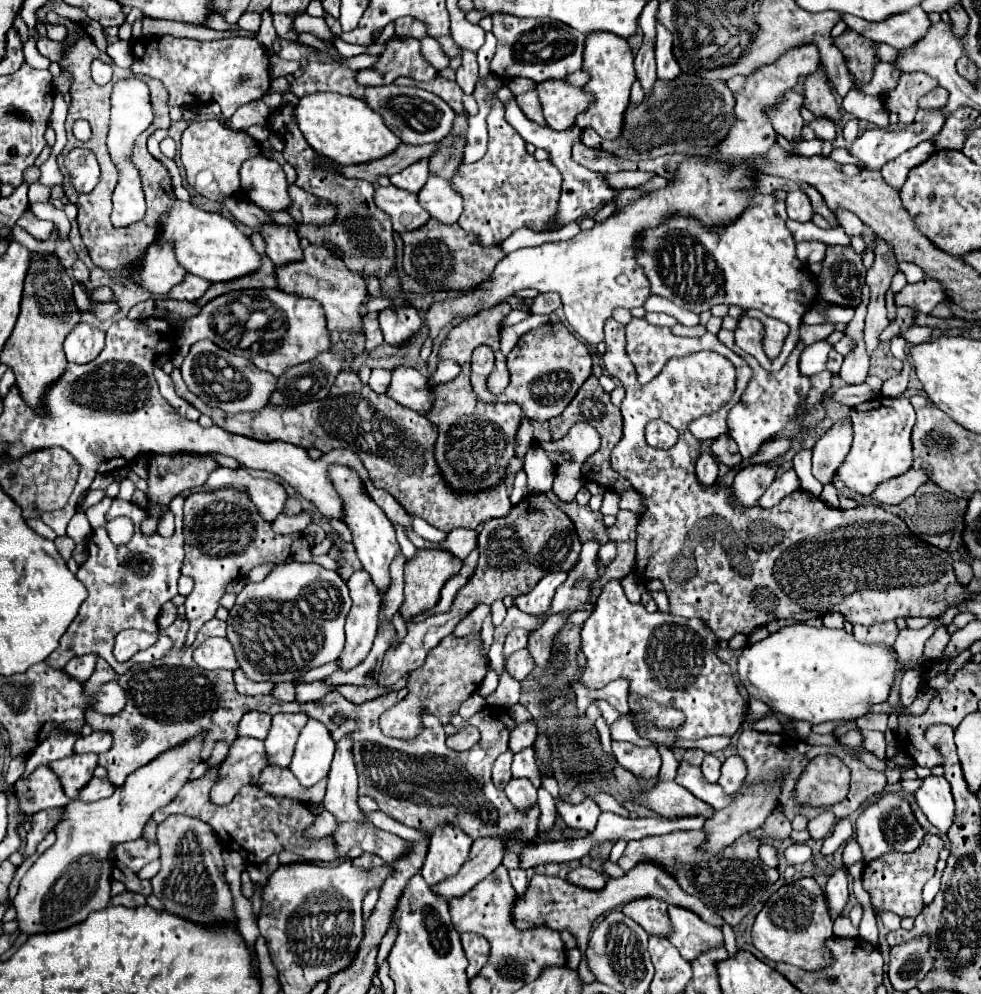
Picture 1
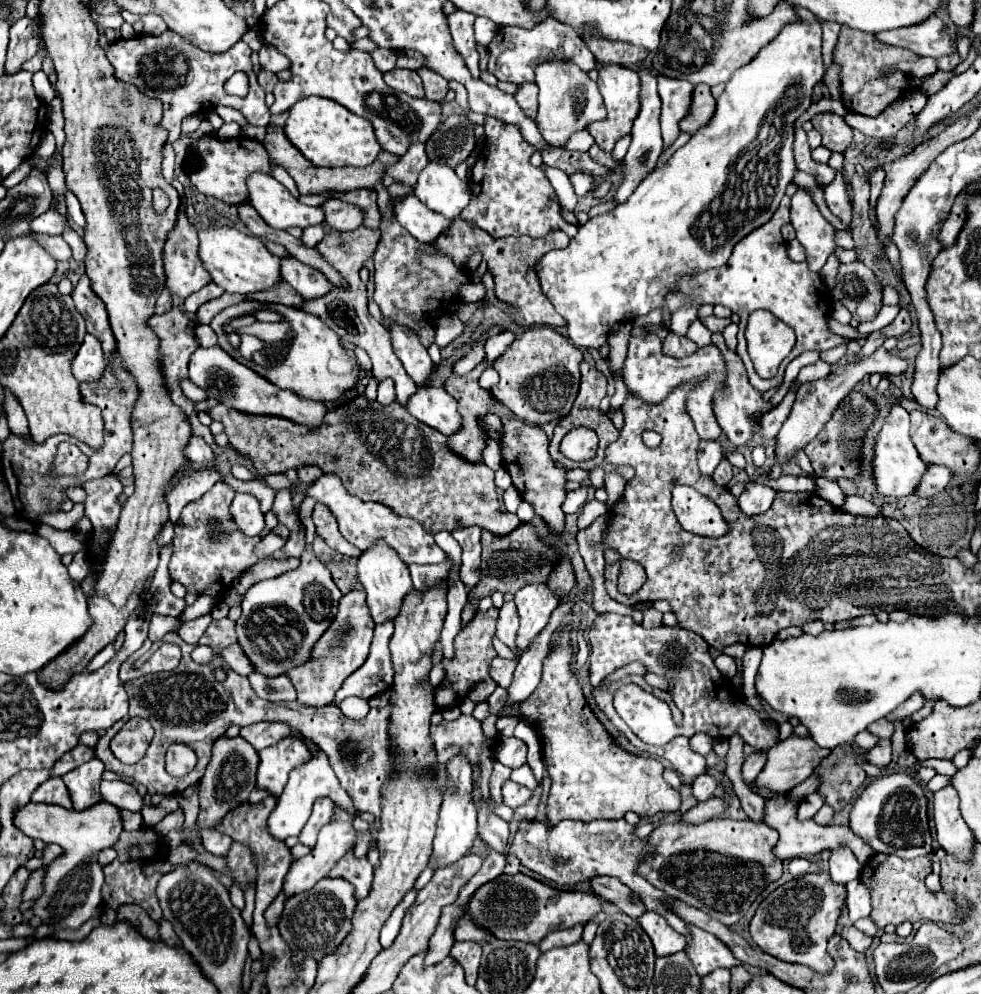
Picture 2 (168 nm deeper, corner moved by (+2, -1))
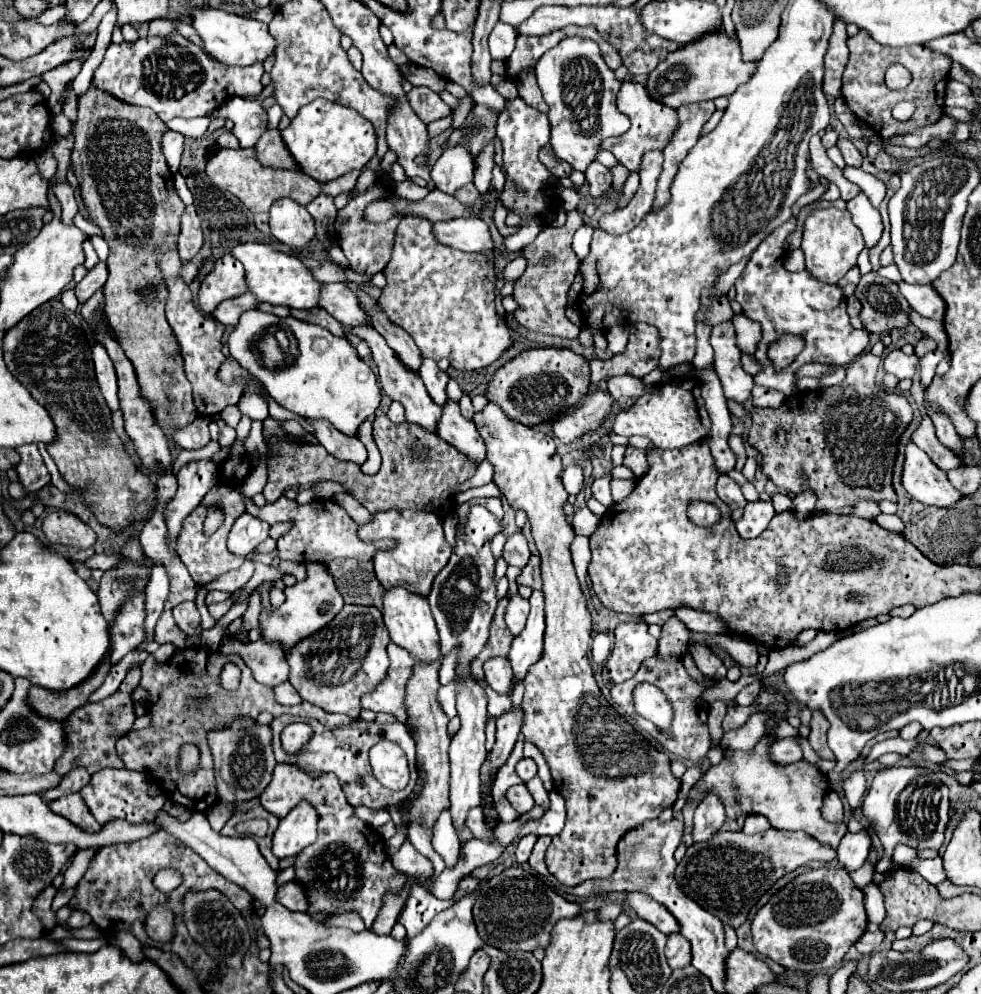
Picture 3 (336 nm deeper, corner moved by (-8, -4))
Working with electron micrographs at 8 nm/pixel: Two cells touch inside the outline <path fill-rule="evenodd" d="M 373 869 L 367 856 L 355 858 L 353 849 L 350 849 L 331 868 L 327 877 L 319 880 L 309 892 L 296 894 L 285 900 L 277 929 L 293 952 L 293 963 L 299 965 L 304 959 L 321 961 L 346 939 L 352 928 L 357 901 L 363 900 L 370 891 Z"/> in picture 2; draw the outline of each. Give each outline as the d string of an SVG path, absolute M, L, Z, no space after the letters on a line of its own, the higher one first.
M353 849L346 852L335 864L327 878L342 878L354 887L353 896L357 901L363 900L368 895L373 880L373 864L367 856L355 858Z
M324 877L309 892L296 894L285 900L277 929L293 952L293 963L299 965L304 959L321 961L346 939L352 928L352 918L357 904L353 891L354 887L342 878Z

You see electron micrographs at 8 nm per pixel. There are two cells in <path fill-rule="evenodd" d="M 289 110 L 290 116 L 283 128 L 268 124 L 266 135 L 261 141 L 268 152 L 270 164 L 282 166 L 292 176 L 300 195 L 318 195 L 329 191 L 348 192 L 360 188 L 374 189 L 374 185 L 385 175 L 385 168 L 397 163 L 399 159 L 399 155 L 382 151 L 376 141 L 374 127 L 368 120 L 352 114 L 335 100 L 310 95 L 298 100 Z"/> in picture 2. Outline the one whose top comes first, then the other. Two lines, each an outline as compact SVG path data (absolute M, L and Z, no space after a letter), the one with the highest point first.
M310 95L298 100L289 110L290 116L283 126L286 138L313 166L363 168L377 160L378 153L382 151L372 124L361 116L352 114L335 100Z
M271 123L268 124L266 127L266 135L261 141L268 152L270 164L282 166L282 168L292 176L294 182L296 182L296 185L298 186L300 195L318 195L329 191L348 192L360 188L374 189L374 185L377 185L378 180L381 180L385 175L385 168L397 163L397 160L399 159L399 155L381 151L378 153L377 160L374 160L374 162L370 163L368 166L363 166L363 168L320 168L313 166L309 163L307 158L304 158L304 155L292 145L288 138L286 138L286 133L284 133L283 128L280 126L274 126L274 124Z

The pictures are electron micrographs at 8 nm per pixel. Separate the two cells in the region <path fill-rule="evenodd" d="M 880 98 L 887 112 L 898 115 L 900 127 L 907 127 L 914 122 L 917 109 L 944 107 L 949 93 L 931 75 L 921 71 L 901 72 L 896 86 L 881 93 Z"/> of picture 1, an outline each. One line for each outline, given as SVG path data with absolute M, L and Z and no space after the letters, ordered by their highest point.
M921 71L901 72L896 86L881 93L881 103L887 112L896 113L900 127L914 122L920 98L938 87L936 79Z
M936 87L930 93L920 98L919 108L939 108L948 103L949 93L942 87Z

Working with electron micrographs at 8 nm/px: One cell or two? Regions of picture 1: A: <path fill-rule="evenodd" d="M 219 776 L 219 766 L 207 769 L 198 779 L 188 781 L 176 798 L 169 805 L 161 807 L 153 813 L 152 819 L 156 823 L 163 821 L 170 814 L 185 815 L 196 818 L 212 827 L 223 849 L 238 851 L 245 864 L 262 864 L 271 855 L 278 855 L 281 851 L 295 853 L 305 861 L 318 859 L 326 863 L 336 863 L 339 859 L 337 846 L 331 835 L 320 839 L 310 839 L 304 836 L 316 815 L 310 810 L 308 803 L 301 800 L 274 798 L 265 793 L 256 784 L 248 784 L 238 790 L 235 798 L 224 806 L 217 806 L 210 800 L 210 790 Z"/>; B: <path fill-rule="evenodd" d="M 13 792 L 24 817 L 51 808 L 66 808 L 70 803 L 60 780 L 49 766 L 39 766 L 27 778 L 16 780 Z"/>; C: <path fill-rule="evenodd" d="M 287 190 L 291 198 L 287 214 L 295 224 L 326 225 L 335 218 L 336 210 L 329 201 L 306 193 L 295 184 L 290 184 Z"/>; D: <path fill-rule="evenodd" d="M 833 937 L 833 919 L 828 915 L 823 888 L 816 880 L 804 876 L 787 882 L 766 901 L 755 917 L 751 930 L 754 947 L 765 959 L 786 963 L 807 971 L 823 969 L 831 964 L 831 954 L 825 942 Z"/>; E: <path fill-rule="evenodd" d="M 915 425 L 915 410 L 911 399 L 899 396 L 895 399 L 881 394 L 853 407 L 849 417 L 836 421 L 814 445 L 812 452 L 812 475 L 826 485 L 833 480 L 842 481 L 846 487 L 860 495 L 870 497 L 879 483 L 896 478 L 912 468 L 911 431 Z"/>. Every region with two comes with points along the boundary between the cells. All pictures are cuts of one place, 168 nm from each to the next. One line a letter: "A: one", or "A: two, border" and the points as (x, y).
A: one
B: one
C: one
D: one
E: two, border (850, 416), (853, 431), (851, 447), (846, 458), (835, 469), (833, 479)

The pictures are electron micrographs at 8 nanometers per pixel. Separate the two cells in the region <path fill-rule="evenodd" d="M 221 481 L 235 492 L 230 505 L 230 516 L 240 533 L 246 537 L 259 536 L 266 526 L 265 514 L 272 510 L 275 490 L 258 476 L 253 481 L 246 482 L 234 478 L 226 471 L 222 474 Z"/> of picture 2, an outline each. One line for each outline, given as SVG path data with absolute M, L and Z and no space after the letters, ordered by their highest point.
M227 471L222 474L221 481L229 485L230 489L235 493L248 494L254 496L260 504L262 514L268 514L272 510L276 492L268 486L260 477L256 476L253 481L242 481L234 478Z
M248 494L233 495L230 516L240 533L246 537L259 536L266 526L265 515L261 512L258 500Z

